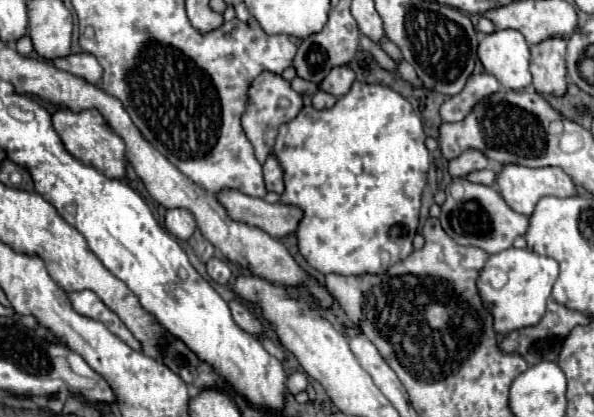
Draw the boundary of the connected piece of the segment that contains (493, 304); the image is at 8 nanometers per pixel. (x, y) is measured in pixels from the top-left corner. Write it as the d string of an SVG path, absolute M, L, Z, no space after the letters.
M511 247L507 251L491 255L487 265L505 269L509 275L509 281L503 289L485 287L479 291L483 305L487 307L487 311L491 311L491 315L495 319L495 323L493 323L495 331L499 335L509 335L515 329L523 329L523 327L531 327L531 325L539 323L545 313L545 305L551 295L551 287L559 275L559 263L555 263L555 259L551 259L551 257L537 255L531 249Z

